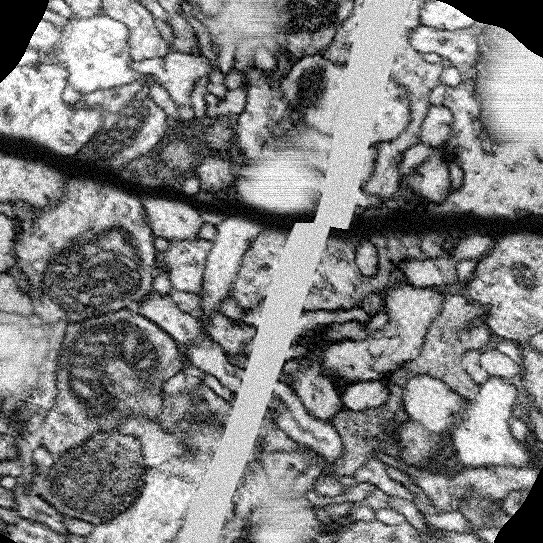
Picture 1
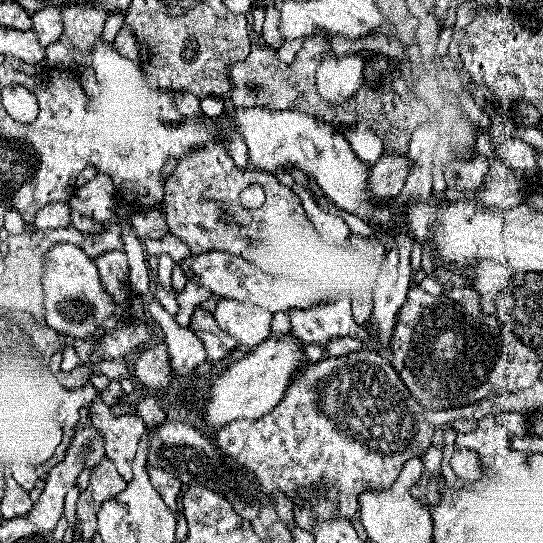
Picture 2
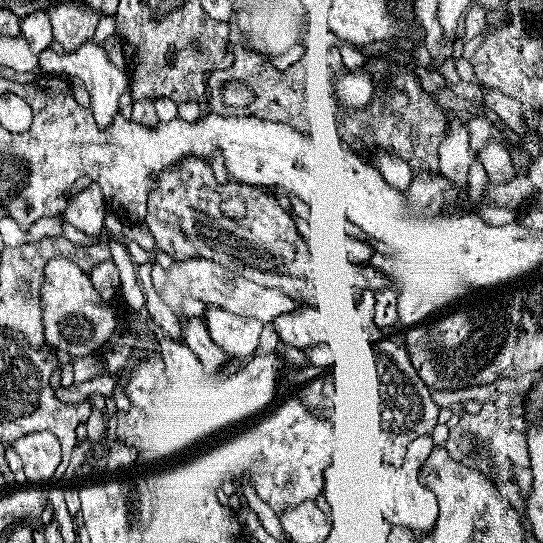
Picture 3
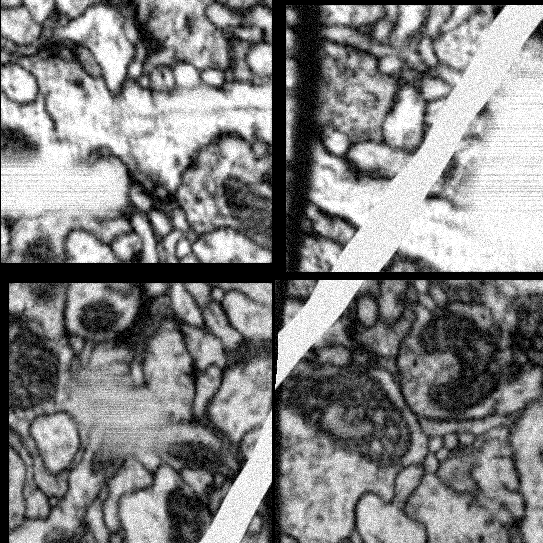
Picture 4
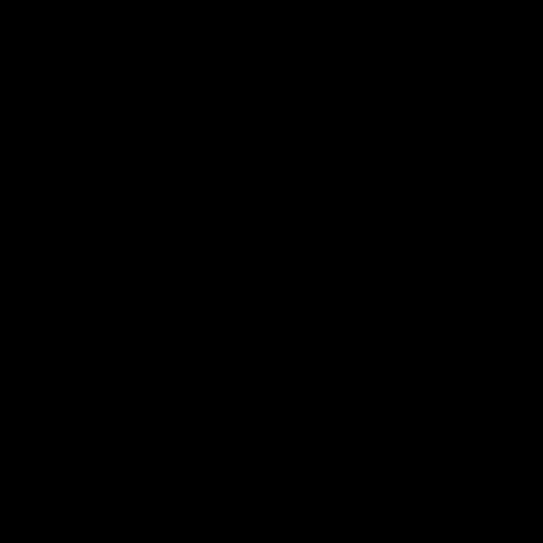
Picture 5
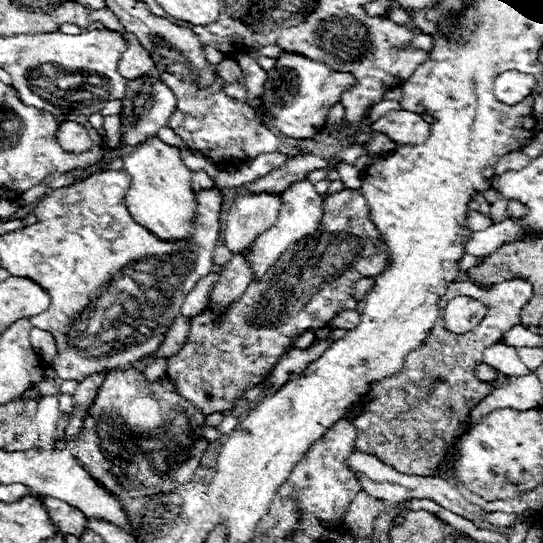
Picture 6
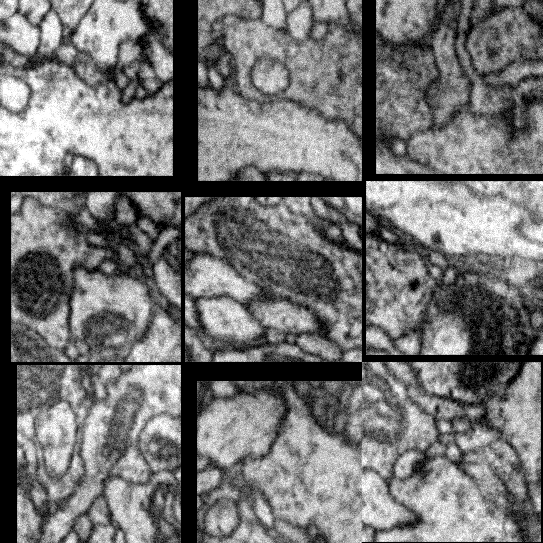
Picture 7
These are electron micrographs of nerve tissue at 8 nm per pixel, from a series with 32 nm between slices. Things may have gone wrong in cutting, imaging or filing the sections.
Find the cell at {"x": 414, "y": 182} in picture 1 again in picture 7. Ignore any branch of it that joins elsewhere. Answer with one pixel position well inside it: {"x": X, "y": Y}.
{"x": 102, "y": 197}

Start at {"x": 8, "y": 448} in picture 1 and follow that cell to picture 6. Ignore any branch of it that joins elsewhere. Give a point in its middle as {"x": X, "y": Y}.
{"x": 70, "y": 520}

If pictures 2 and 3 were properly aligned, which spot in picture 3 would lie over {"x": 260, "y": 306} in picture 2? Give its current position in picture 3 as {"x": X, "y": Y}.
{"x": 252, "y": 318}

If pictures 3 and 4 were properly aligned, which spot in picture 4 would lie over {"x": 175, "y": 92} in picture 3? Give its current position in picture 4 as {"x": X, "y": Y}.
{"x": 196, "y": 61}

